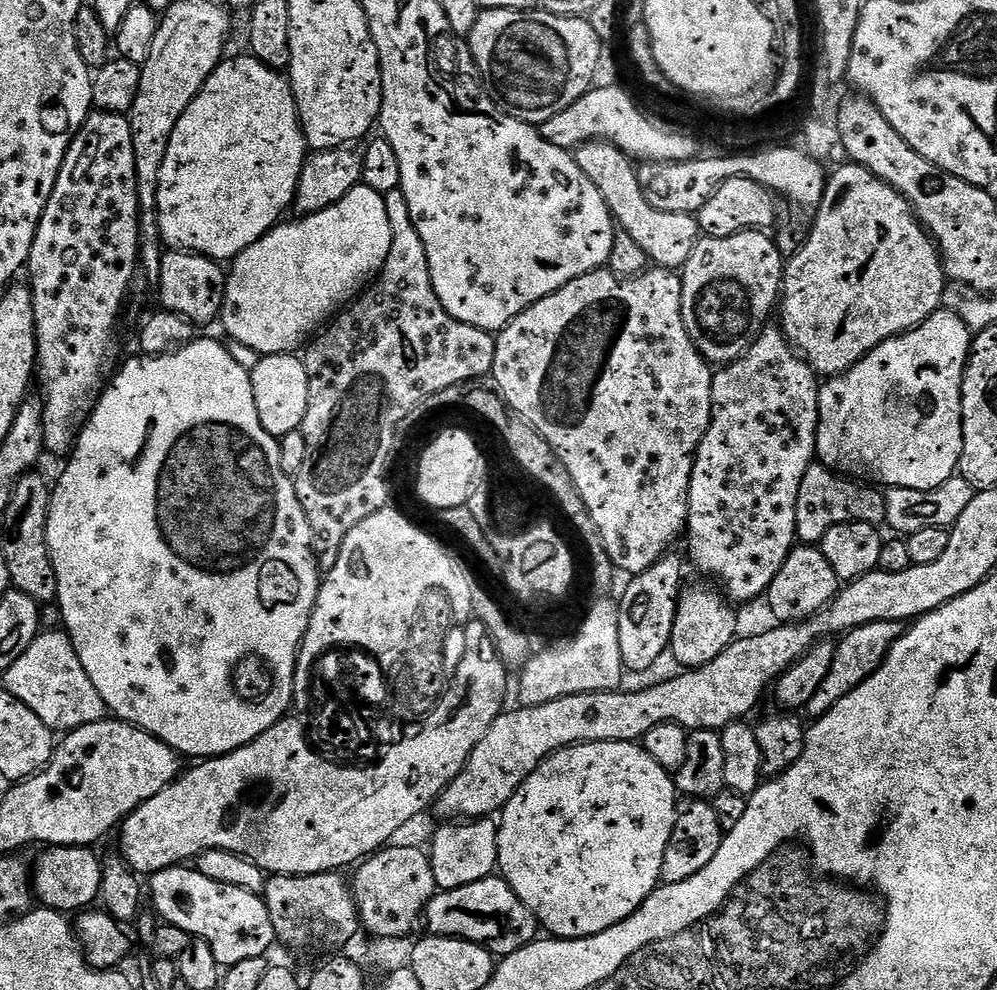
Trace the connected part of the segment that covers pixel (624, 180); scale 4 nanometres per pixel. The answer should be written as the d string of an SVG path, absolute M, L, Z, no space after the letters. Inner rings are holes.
M591 140L589 144L581 144L574 155L582 174L598 186L598 194L606 202L613 221L619 231L630 234L642 250L646 250L649 261L657 268L669 270L683 269L684 263L694 254L694 246L702 239L700 223L693 214L666 214L654 210L650 202L642 194L642 188L636 178L633 161L618 146L608 144L605 140Z

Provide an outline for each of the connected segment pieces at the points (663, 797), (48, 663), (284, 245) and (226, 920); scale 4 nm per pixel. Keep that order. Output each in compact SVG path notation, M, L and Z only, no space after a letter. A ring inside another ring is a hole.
M590 742L589 744L576 744L572 748L563 748L554 755L547 756L541 764L518 786L514 798L504 807L503 812L498 816L498 865L499 875L504 877L514 894L522 898L524 905L536 916L537 925L544 928L549 937L561 940L585 940L591 936L602 934L614 926L618 926L630 914L640 909L653 892L661 887L662 862L666 854L666 846L670 842L670 834L674 830L674 818L676 817L676 806L678 793L673 773L662 770L650 754L636 742Z
M46 630L36 636L25 654L2 677L2 686L19 701L26 703L30 710L34 710L34 714L38 714L38 718L46 722L53 734L70 733L109 715L101 694L82 667L72 640L63 630Z
M363 182L357 184L354 190L350 190L350 194L346 194L346 198L334 202L326 210L315 212L310 216L296 218L293 224L288 223L281 222L277 224L258 242L254 242L246 250L242 250L242 254L231 261L230 267L226 272L228 281L224 287L224 305L218 317L219 323L224 323L224 328L228 331L227 339L229 341L237 340L242 342L242 346L250 346L250 350L260 353L261 356L277 356L283 352L295 353L297 351L296 347L300 343L303 345L309 337L319 333L333 319L334 314L339 313L345 306L353 303L373 283L374 278L379 276L384 269L386 254L390 254L390 246L392 245L390 214L386 214L384 196L374 190L370 190Z
M177 866L161 872L151 873L152 902L156 906L155 913L165 924L178 926L178 930L187 932L189 937L205 940L214 950L214 958L225 969L230 969L238 962L246 962L246 958L267 957L272 944L277 943L274 922L270 922L270 910L264 905L263 895L251 892L238 886L226 886L222 882L214 882L214 878L206 878L206 874L197 872L192 866Z

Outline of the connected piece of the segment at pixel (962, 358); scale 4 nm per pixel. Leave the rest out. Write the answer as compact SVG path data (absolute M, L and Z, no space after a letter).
M941 310L926 322L882 342L848 372L820 385L816 431L819 463L842 476L876 486L906 490L934 490L957 475L962 458L962 382L974 333L956 312Z

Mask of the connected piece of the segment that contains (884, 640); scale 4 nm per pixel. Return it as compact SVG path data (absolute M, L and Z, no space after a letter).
M887 620L863 624L850 632L843 633L841 640L844 641L836 644L834 666L830 666L830 674L826 674L822 686L818 686L817 692L814 693L814 698L810 698L806 709L807 715L812 715L812 718L826 715L835 704L842 702L842 698L846 698L846 694L850 694L850 690L866 682L866 678L873 676L882 666L888 651L896 645L905 631L905 625L901 621Z

